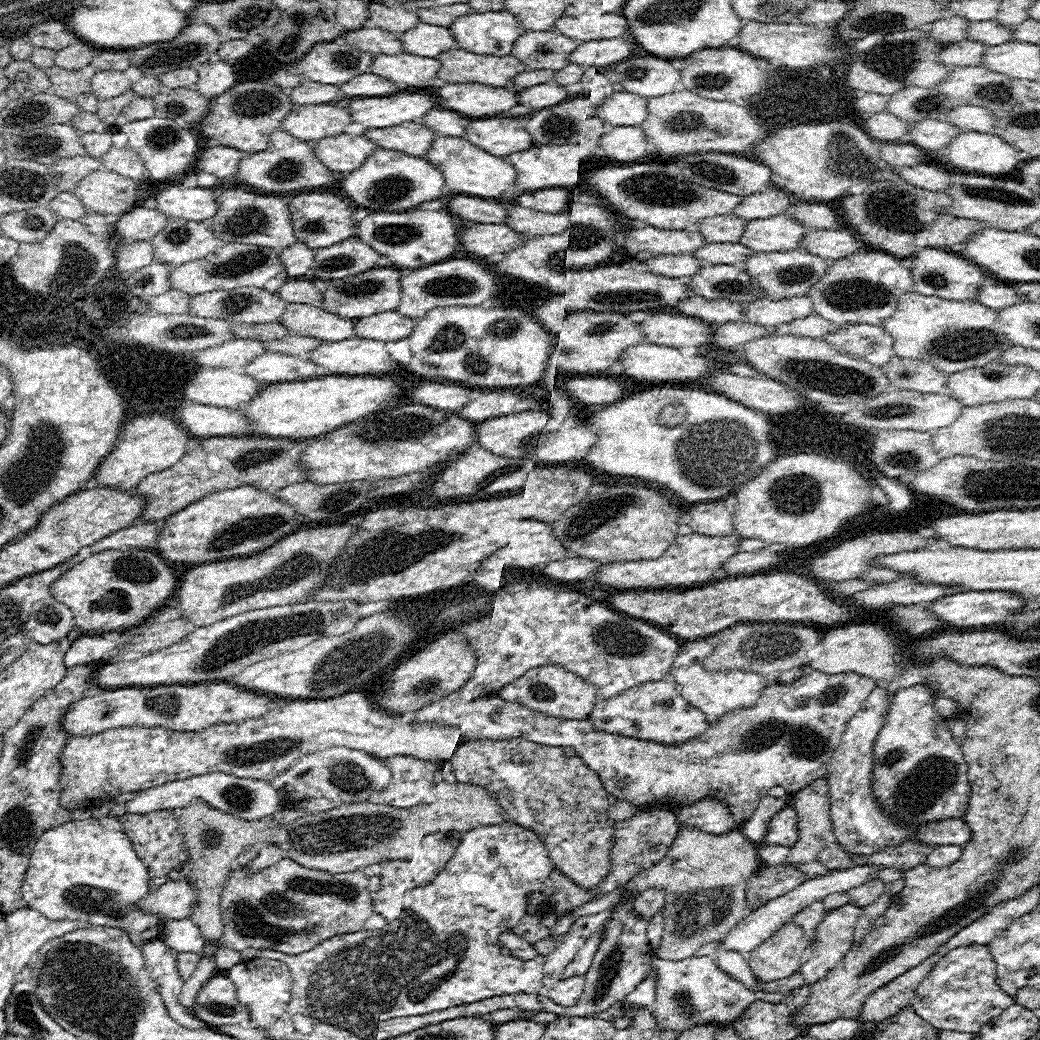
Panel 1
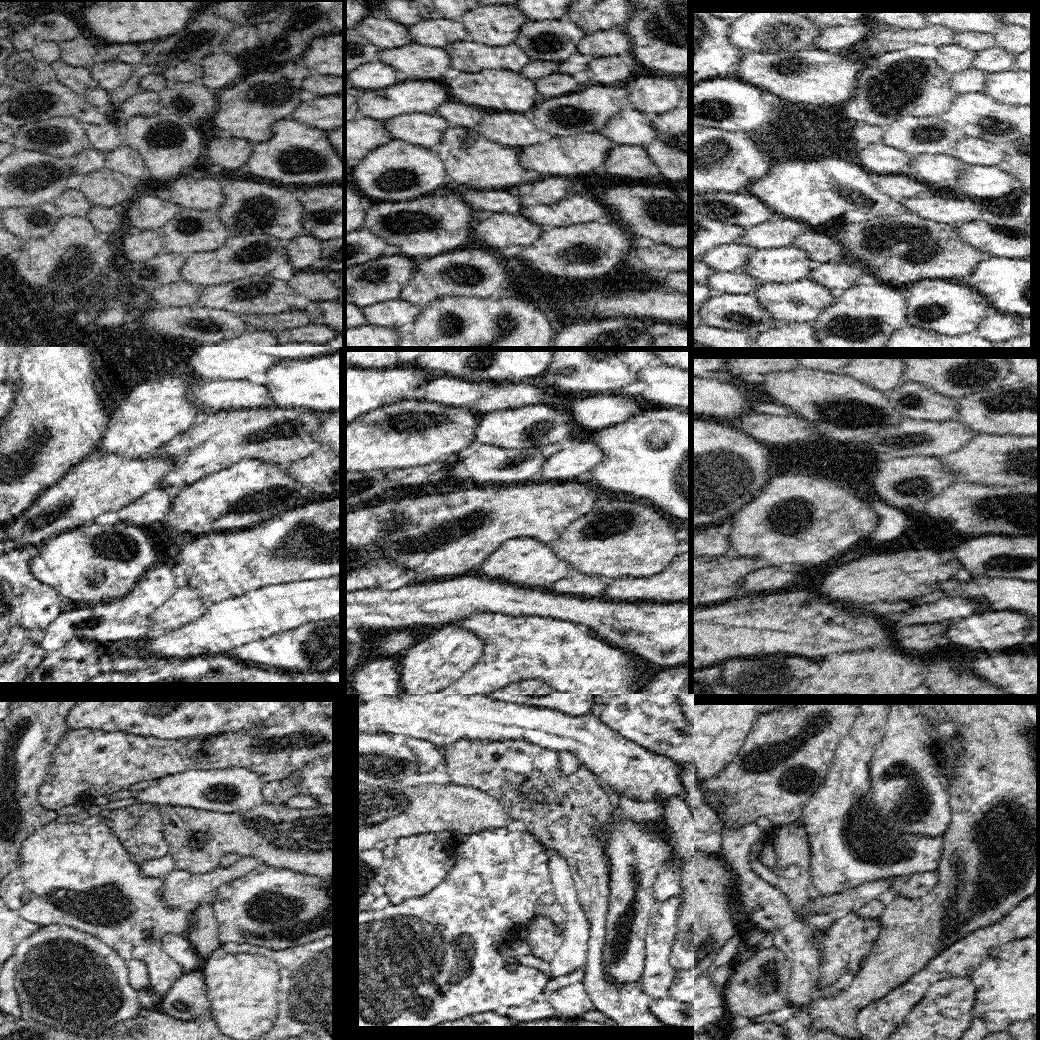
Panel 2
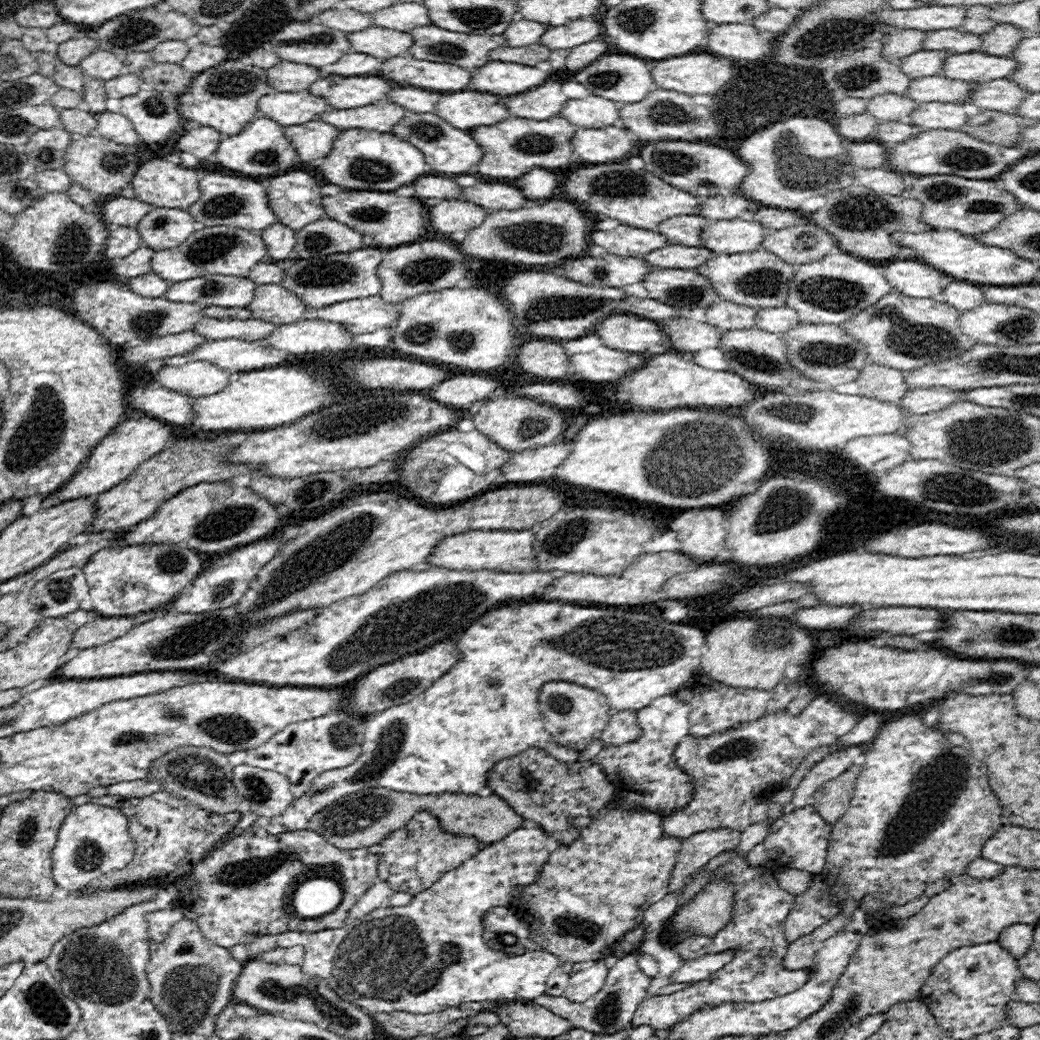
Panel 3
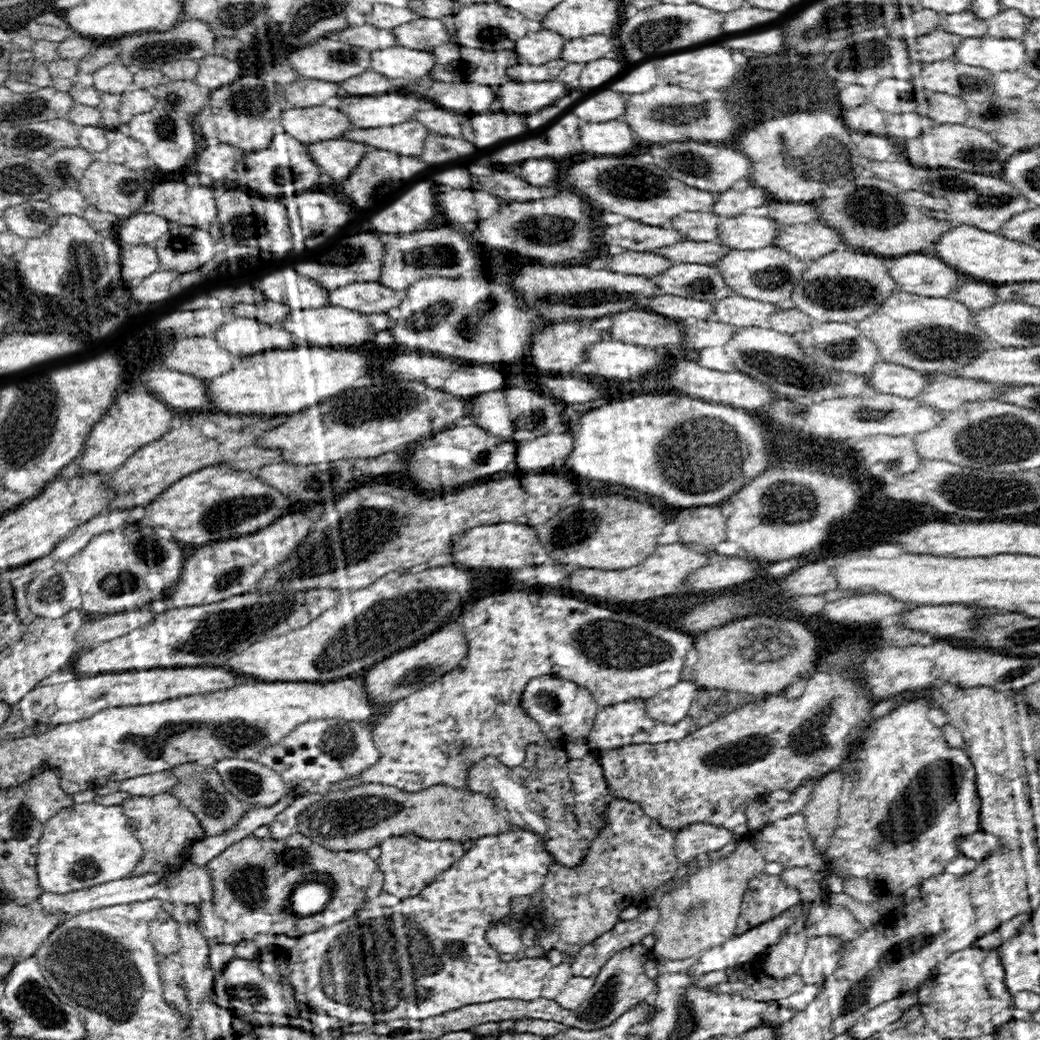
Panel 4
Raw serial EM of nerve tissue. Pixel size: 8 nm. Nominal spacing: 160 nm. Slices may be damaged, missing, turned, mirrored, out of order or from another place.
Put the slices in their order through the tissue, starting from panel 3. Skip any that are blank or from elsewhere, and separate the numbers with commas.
3, 4, 1, 2

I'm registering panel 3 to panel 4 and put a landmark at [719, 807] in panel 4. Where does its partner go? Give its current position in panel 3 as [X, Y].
[720, 809]

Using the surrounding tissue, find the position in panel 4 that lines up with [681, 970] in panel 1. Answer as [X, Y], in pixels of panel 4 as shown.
[677, 982]

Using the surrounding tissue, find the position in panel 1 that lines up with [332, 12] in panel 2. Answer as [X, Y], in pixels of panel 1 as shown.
[335, 24]

